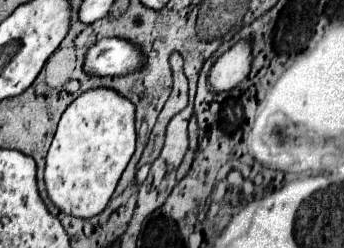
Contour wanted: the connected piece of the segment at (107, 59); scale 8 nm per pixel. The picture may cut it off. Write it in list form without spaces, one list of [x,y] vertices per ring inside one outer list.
[[[100,39],[84,55],[84,73],[88,77],[126,75],[142,65],[142,51],[126,39]]]

